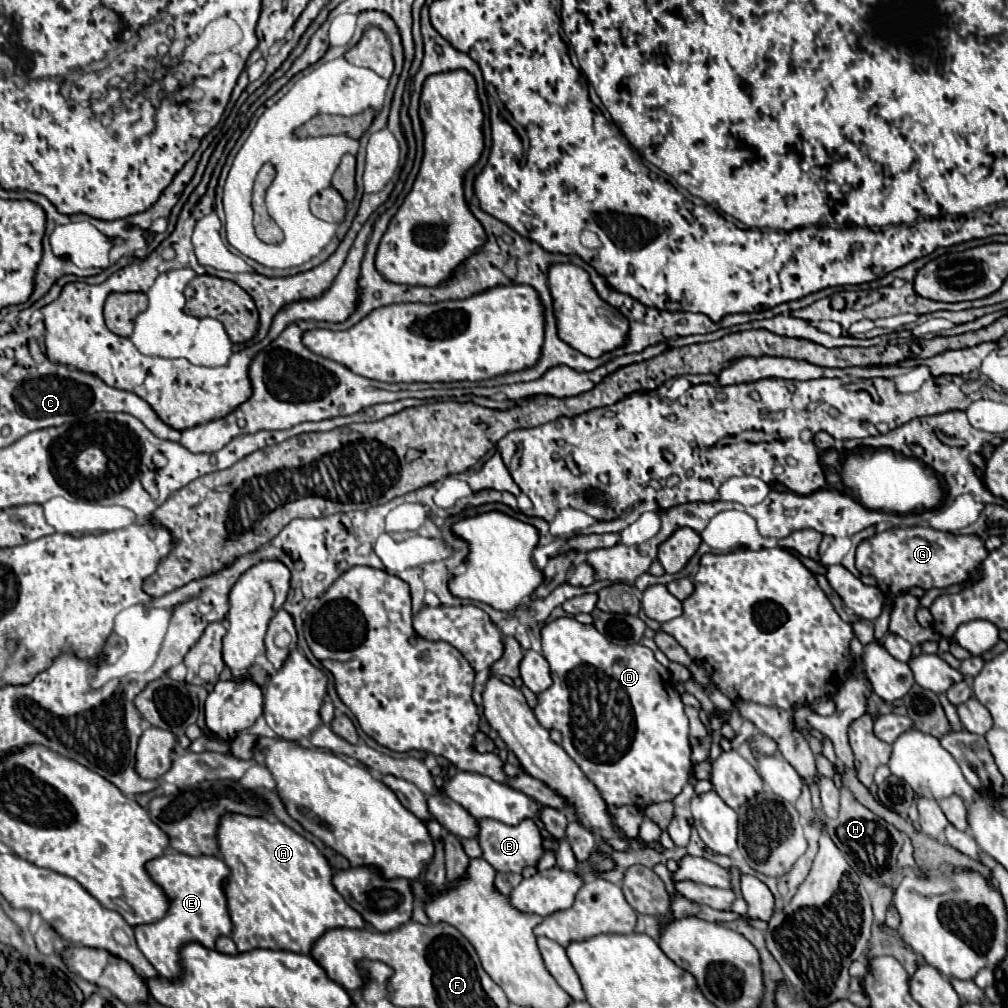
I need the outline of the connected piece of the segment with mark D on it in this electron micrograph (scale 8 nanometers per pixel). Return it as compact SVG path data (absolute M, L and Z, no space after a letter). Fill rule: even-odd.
M559 618L555 622L549 622L543 626L541 630L541 644L543 644L543 656L551 666L551 678L553 678L553 686L549 690L545 690L543 694L537 696L539 704L535 708L535 716L539 720L541 726L545 726L547 730L559 730L563 734L563 750L573 758L573 762L587 774L587 778L599 788L599 792L603 794L605 802L611 806L635 806L637 810L645 810L651 804L657 802L667 802L673 800L677 794L681 794L683 786L687 784L687 780L693 776L693 762L691 762L691 744L689 744L689 722L687 716L683 712L683 702L679 692L675 690L675 684L671 680L671 674L667 668L663 668L653 652L641 644L633 644L633 646L617 646L613 642L609 642L603 634L599 634L595 630L595 626L585 626L579 624L575 618Z

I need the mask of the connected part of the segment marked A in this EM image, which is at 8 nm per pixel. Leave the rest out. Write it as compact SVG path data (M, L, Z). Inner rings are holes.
M225 814L219 824L219 848L225 864L231 868L231 876L225 886L227 904L233 920L233 942L239 952L251 952L257 948L289 950L297 954L309 954L315 942L327 932L337 928L369 928L363 916L353 910L343 896L333 888L333 870L327 858L317 846L281 822L269 822L265 818L247 818L239 814Z

